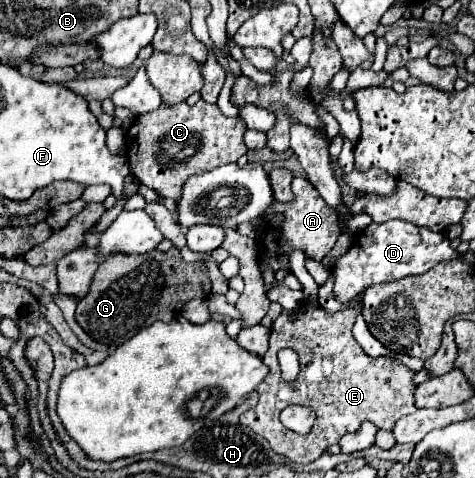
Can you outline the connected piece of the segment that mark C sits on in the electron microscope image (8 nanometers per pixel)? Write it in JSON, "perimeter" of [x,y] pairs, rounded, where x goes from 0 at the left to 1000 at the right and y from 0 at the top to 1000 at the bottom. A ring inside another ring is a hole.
{"perimeter":[[[427,209],[411,222],[398,222],[394,213],[373,222],[335,222],[314,238],[288,243],[280,264],[267,272],[267,335],[276,364],[293,385],[322,393],[335,410],[373,418],[398,364],[499,339],[520,322],[512,276],[516,255],[507,247],[482,247],[461,230],[461,222]]]}

